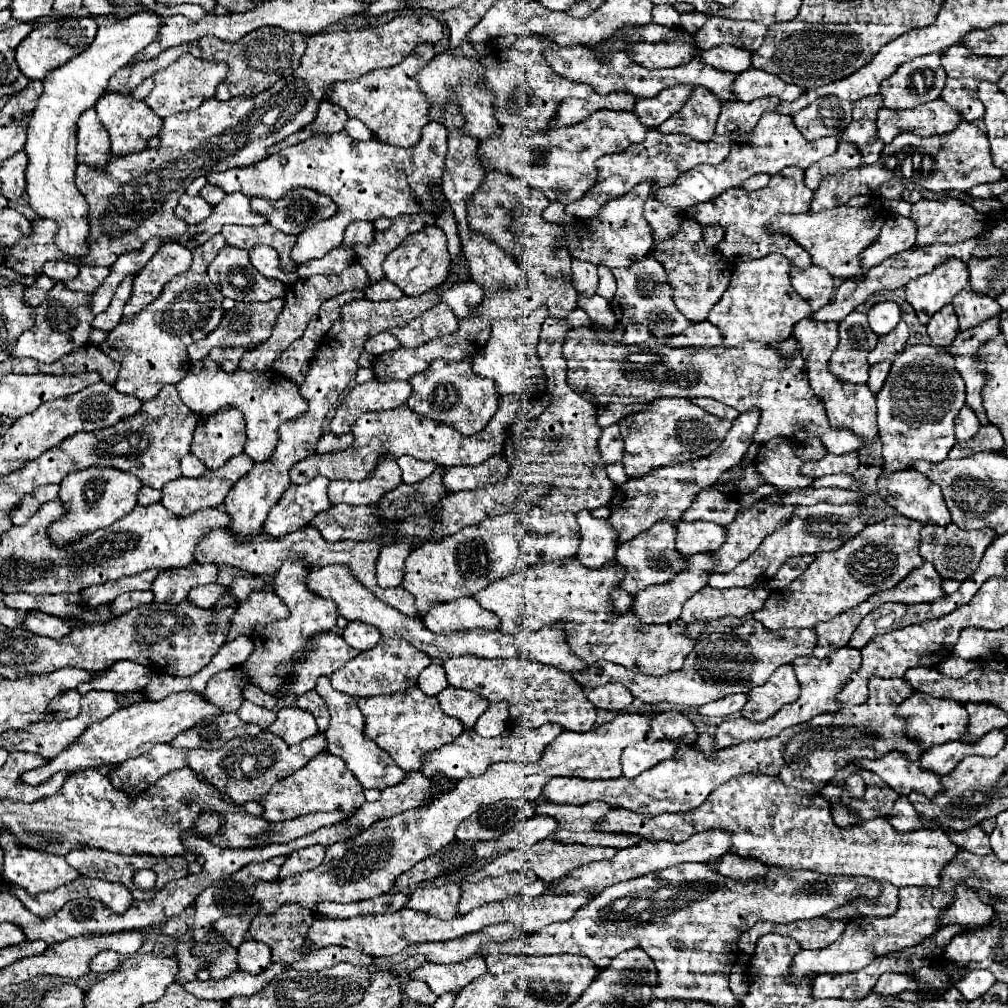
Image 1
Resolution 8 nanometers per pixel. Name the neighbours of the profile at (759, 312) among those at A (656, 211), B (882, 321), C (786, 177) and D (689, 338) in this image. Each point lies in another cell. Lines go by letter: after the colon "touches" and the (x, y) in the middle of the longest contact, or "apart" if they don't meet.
A: apart
B: apart
C: touches (767, 255)
D: touches (718, 329)

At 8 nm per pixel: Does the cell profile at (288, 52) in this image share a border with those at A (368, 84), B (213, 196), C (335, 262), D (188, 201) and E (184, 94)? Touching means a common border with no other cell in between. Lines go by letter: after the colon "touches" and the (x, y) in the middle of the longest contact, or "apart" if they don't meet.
A: apart
B: apart
C: apart
D: apart
E: touches (222, 78)

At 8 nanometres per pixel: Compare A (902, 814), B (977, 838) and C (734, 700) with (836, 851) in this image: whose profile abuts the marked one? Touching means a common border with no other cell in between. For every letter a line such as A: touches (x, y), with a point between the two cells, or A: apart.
A: touches (902, 831)
B: touches (952, 841)
C: apart

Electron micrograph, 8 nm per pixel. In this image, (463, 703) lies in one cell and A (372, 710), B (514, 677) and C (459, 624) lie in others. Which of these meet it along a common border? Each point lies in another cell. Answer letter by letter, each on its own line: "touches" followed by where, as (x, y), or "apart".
A: touches (449, 715)
B: touches (472, 691)
C: apart

